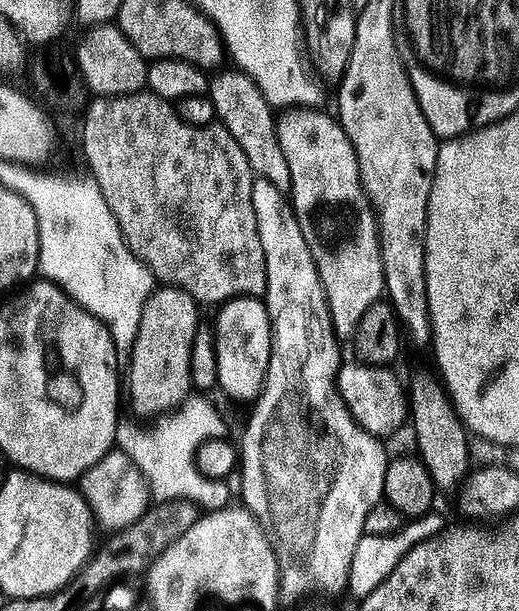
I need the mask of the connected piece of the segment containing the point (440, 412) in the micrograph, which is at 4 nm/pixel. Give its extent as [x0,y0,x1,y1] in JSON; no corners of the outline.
[410,372,470,493]

